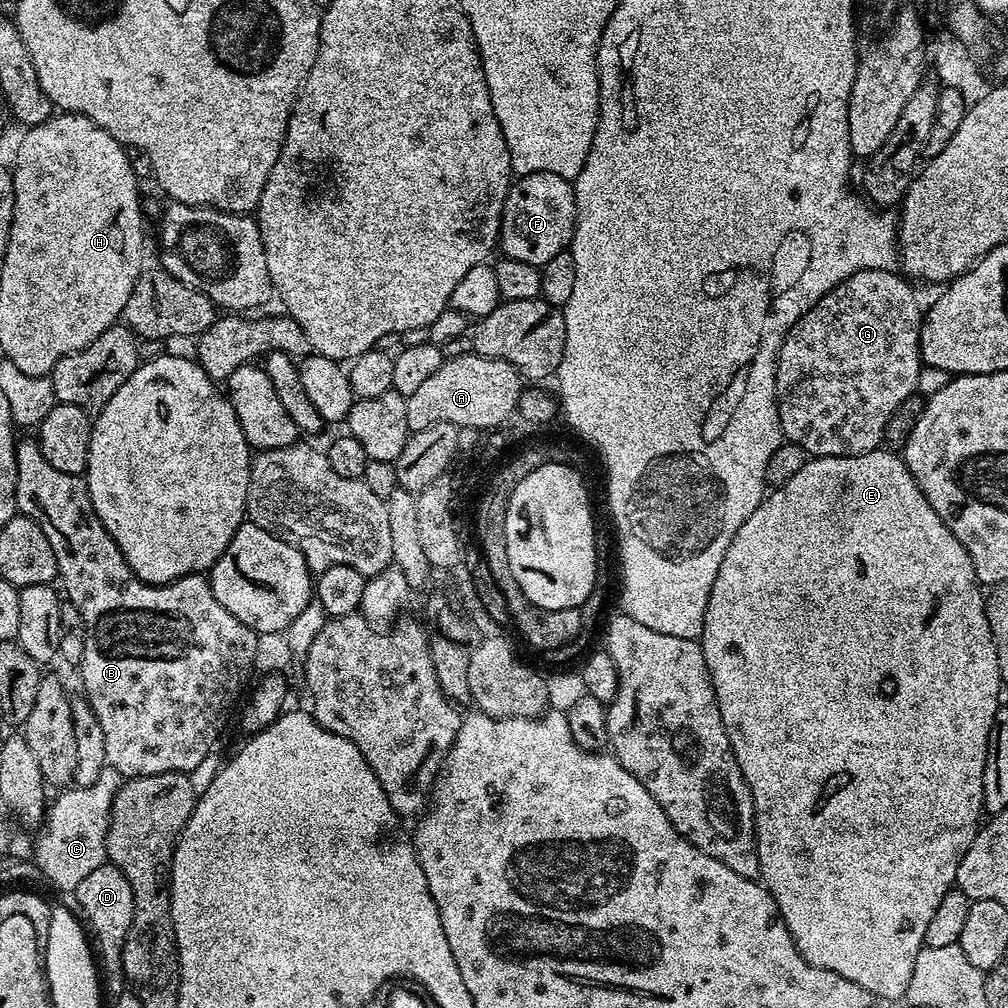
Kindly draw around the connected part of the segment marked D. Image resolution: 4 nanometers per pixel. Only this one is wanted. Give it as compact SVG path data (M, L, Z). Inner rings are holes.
M105 862L82 879L74 891L74 898L80 903L79 911L90 929L90 936L94 941L95 951L98 953L103 987L107 995L109 992L109 997L121 996L126 991L122 954L134 918L134 894L130 890L130 882L126 882L126 874L122 874L122 870Z

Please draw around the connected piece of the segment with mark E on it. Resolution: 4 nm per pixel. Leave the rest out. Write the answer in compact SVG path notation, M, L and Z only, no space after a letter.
M883 447L876 448L873 452L858 454L857 456L818 456L805 459L802 470L790 478L781 488L772 488L765 495L764 501L738 526L730 546L726 546L726 556L722 558L722 566L718 566L718 574L714 578L714 586L710 590L710 602L706 606L704 615L704 629L700 635L700 649L706 658L708 673L712 679L712 689L716 695L716 705L720 711L720 721L728 735L734 758L744 775L744 781L752 795L752 805L756 811L756 853L760 863L759 879L776 903L776 910L784 919L784 924L790 930L802 958L810 962L810 966L818 966L822 970L834 970L834 974L842 974L842 978L850 978L852 984L862 986L869 997L881 996L884 1000L896 1000L907 997L910 986L910 974L914 974L914 958L918 958L921 948L924 947L926 925L934 910L938 910L938 902L947 894L956 883L958 866L970 850L976 833L982 827L982 813L984 812L984 799L982 798L982 774L986 770L986 746L990 738L990 726L994 722L994 714L1002 706L1000 691L1000 671L998 670L998 654L994 650L994 638L990 634L990 622L986 618L984 609L985 593L974 574L974 566L970 562L970 554L954 538L952 531L934 514L930 502L918 490L910 470L904 465L903 455Z

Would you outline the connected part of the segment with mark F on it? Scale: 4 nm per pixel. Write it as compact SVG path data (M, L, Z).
M535 172L513 179L504 203L504 215L500 217L498 248L507 259L542 266L554 258L554 254L565 251L576 228L576 193L573 185L558 174Z

